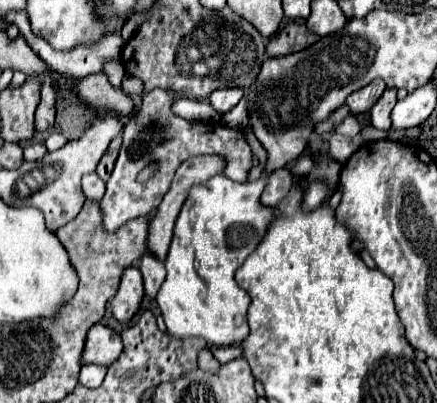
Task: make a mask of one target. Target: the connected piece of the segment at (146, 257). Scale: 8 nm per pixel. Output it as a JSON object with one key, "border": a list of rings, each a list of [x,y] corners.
{"border":[[[144,253],[140,263],[138,263],[138,269],[142,271],[144,275],[144,293],[148,299],[154,299],[164,277],[166,277],[166,271],[164,271],[164,263],[154,259],[150,253]]]}

